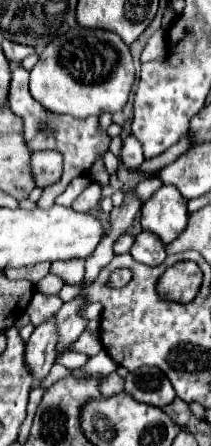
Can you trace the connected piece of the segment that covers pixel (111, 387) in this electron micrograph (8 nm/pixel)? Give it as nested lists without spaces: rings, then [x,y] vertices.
[[[106,376],[106,378],[102,378],[102,382],[100,382],[100,390],[102,390],[102,394],[106,394],[106,396],[122,392],[122,390],[124,390],[124,386],[122,386],[122,378],[120,378],[120,376]]]

